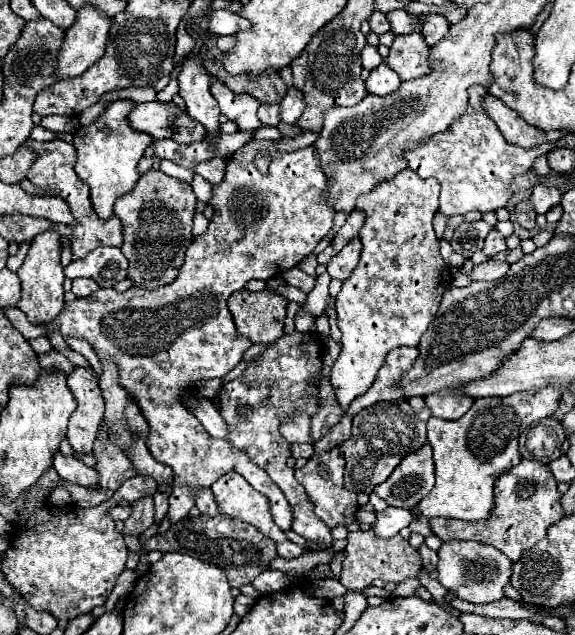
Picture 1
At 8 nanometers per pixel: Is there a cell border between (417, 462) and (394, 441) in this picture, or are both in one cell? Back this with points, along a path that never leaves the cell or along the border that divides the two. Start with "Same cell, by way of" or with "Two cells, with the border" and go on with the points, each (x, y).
Two cells, with the border (373, 492), (374, 487), (386, 481), (394, 472), (394, 469), (408, 455), (419, 451), (427, 442)

